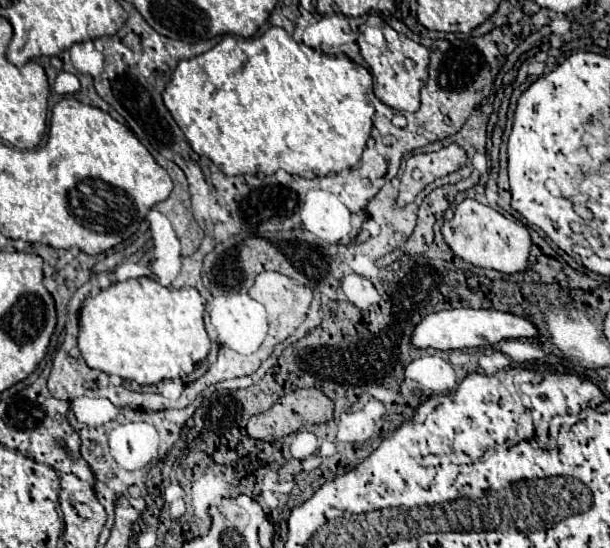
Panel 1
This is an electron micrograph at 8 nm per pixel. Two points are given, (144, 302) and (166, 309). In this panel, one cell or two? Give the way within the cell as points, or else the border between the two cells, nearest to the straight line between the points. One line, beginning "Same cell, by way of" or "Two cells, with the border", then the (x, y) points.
Same cell, by way of (155, 307)

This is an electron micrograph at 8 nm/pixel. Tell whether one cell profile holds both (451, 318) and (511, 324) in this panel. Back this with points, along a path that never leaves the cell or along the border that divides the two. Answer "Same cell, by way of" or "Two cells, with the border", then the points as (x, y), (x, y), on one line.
Same cell, by way of (482, 322)

